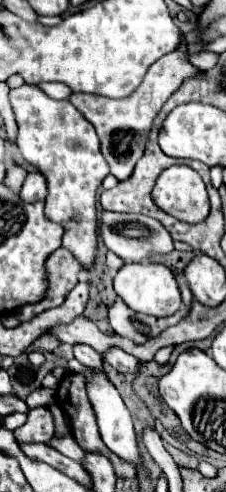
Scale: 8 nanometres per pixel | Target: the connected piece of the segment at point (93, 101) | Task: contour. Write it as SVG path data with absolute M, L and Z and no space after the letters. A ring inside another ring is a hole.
M181 33L179 47L175 51L163 55L161 59L157 59L147 69L143 83L129 97L109 99L109 97L89 95L89 93L71 93L69 101L93 123L93 127L101 139L101 151L111 167L111 173L119 181L127 179L133 173L135 163L141 159L143 147L147 143L147 135L151 131L151 123L155 121L155 115L161 111L163 103L183 85L185 79L203 73L203 71L195 69L195 65L187 63L187 59L183 59L183 55L187 55L187 39Z

